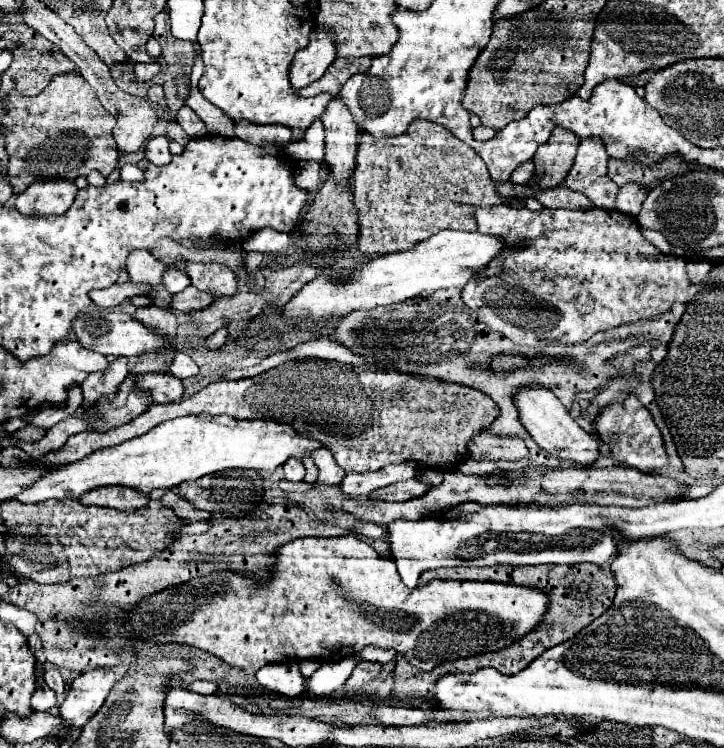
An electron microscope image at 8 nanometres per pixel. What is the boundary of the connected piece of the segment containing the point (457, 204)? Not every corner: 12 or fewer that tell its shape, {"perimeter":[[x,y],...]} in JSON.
{"perimeter":[[414,121],[360,133],[358,249],[476,231],[504,203],[478,153]]}

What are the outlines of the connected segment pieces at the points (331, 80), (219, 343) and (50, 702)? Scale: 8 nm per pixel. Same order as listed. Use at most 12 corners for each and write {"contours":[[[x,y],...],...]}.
{"contours":[[[370,57],[336,59],[300,97],[330,93],[338,97],[344,83],[370,69]],[[224,326],[205,341],[208,350],[217,350],[227,340],[228,327]],[[36,677],[36,693],[32,707],[36,711],[50,711],[56,705],[54,691]]]}

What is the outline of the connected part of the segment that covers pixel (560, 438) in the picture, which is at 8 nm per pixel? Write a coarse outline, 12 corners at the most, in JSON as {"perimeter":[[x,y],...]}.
{"perimeter":[[544,387],[516,395],[520,421],[540,449],[590,467],[598,439]]}

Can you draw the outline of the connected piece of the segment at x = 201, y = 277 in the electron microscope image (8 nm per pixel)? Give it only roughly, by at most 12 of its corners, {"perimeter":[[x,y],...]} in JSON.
{"perimeter":[[186,263],[192,285],[216,297],[236,293],[224,263]]}

